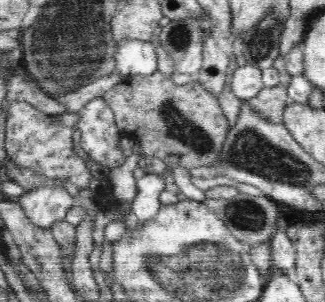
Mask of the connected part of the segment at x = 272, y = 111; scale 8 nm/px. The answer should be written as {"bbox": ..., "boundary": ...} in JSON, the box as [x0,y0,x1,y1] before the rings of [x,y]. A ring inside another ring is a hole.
{"bbox":[246,84,290,124],"boundary":[[[282,84],[265,86],[256,96],[246,100],[252,109],[260,113],[260,117],[278,124],[283,124],[283,110],[290,102],[287,86]]]}

